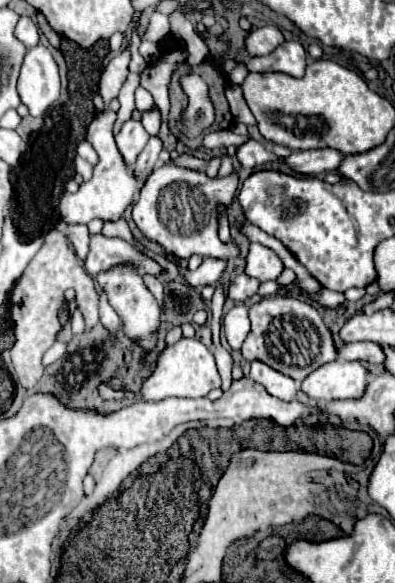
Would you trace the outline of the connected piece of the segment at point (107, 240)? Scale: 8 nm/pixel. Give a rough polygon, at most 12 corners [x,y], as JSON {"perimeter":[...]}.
{"perimeter":[[90,234],[84,260],[90,274],[134,262],[140,274],[162,272],[122,238]]}

